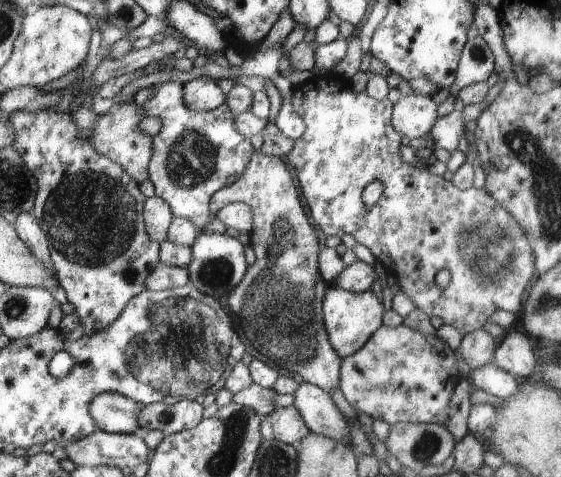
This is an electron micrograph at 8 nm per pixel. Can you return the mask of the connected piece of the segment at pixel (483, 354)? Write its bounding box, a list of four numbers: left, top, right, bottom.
[458,329,500,372]

